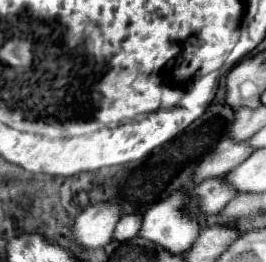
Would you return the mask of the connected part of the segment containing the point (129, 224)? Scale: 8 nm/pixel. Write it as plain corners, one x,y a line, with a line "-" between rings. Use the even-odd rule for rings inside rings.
123,215
117,229
115,229
115,239
117,241
127,241
139,233
143,225
143,215

